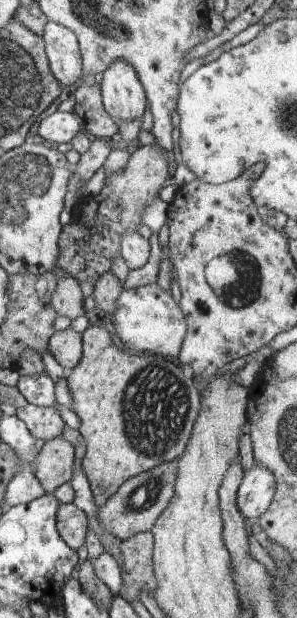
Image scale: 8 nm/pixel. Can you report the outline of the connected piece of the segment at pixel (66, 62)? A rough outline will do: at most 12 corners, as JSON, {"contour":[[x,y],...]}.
{"contour":[[48,20],[42,34],[62,86],[82,76],[75,32]]}

